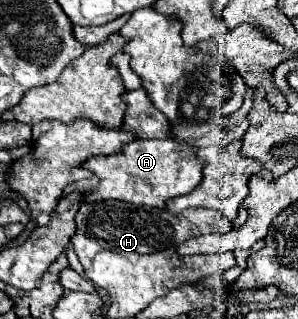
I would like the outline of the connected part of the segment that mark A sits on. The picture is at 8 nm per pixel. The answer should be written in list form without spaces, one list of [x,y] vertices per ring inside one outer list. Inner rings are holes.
[[[133,140],[125,144],[121,152],[109,156],[93,156],[79,166],[92,171],[95,178],[80,180],[67,186],[62,197],[79,191],[85,204],[101,200],[123,200],[141,206],[165,208],[167,200],[189,194],[199,186],[205,162],[195,158],[193,148],[177,148],[175,144],[169,144],[169,140]]]

